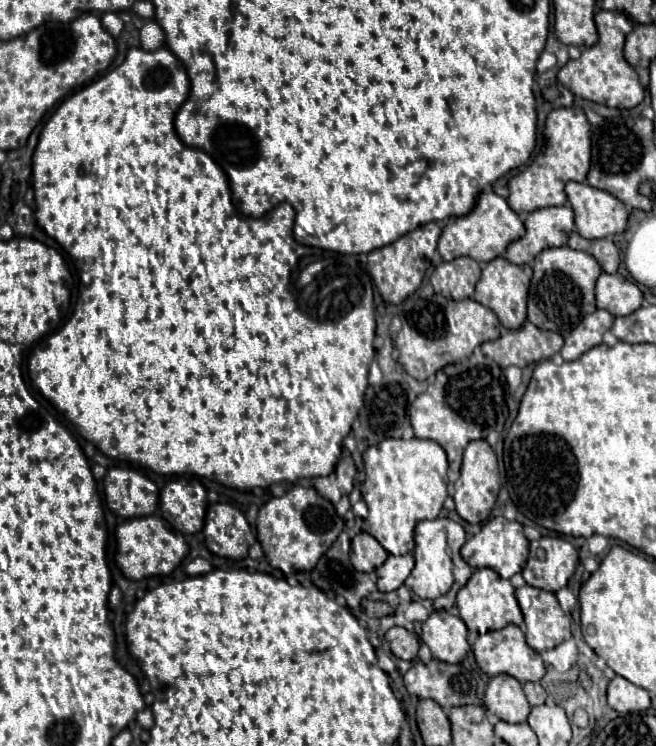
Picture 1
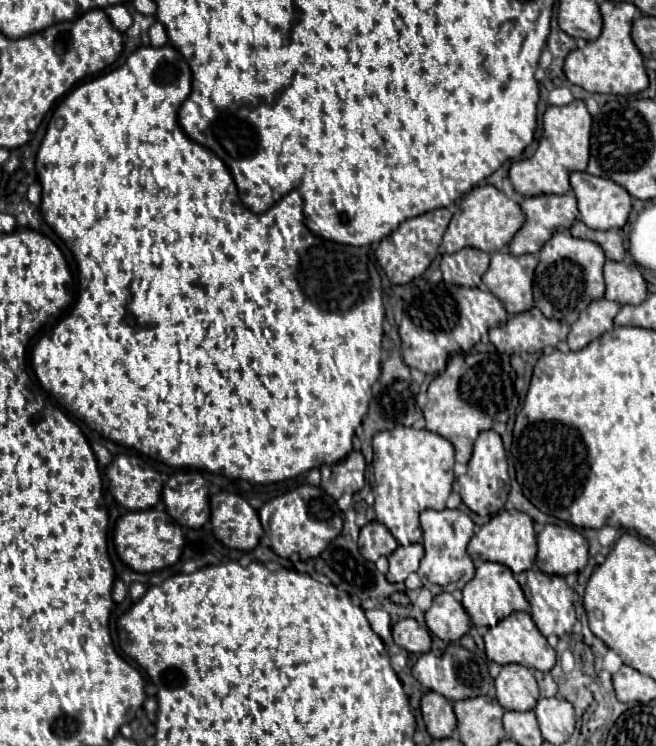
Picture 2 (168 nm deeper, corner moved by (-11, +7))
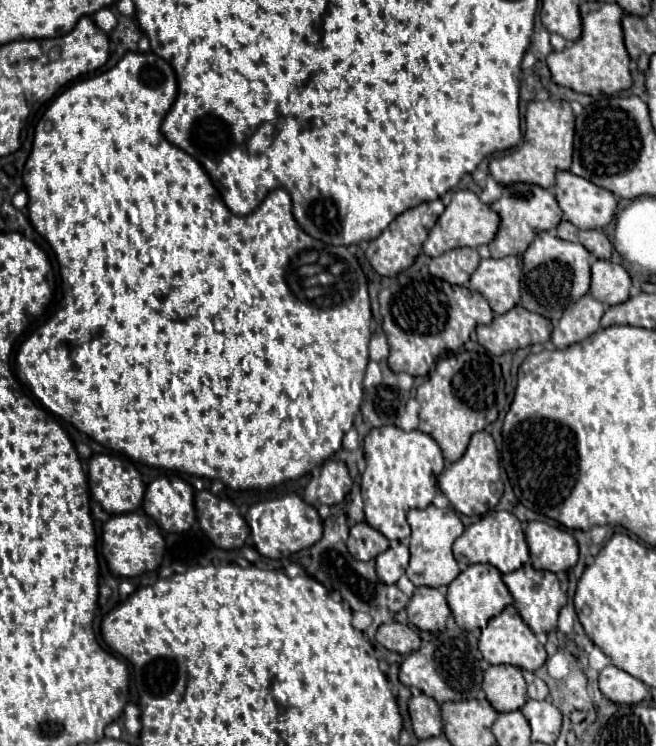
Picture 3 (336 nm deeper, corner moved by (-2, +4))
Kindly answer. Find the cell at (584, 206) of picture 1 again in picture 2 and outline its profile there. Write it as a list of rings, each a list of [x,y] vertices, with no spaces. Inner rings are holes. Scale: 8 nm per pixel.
[[[587,171],[571,173],[571,189],[577,197],[579,219],[591,229],[621,229],[627,223],[631,211],[631,195],[617,183],[589,175]]]

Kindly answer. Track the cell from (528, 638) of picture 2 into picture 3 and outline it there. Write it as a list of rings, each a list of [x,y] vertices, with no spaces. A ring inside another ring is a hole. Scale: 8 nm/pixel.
[[[514,606],[504,608],[502,614],[494,616],[488,626],[482,630],[480,640],[478,640],[478,650],[482,652],[484,660],[490,664],[510,664],[522,670],[530,670],[536,672],[548,658],[544,646],[536,640],[534,632],[524,624],[524,620],[520,618],[520,614],[516,612]]]

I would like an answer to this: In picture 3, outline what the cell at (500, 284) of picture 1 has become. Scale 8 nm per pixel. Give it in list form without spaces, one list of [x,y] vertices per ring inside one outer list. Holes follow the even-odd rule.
[[[506,256],[500,260],[488,258],[488,260],[482,260],[476,272],[470,276],[470,286],[488,300],[490,308],[496,314],[504,314],[520,302],[520,274],[522,274],[522,262],[518,256]]]

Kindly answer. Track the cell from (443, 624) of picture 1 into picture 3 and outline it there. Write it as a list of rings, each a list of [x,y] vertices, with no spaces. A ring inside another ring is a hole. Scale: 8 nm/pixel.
[[[416,588],[408,602],[408,622],[426,632],[446,630],[450,606],[436,588]]]

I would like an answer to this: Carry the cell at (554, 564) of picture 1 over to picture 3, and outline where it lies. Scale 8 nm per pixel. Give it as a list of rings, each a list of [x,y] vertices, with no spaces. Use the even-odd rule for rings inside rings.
[[[538,520],[530,522],[526,528],[526,542],[536,570],[564,572],[578,562],[578,544],[564,528]]]

